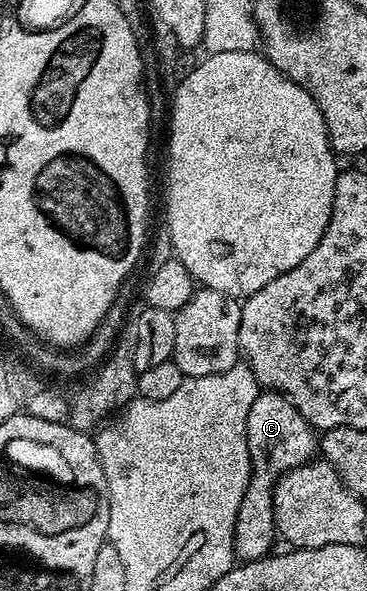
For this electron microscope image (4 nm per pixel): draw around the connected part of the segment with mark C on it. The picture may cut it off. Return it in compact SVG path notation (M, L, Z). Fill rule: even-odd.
M263 390L253 406L249 406L247 445L251 477L245 490L245 498L241 498L241 510L237 510L235 523L235 559L239 562L260 560L274 549L271 547L277 541L277 533L273 518L273 490L290 468L301 466L316 455L317 436L286 396L280 392Z

